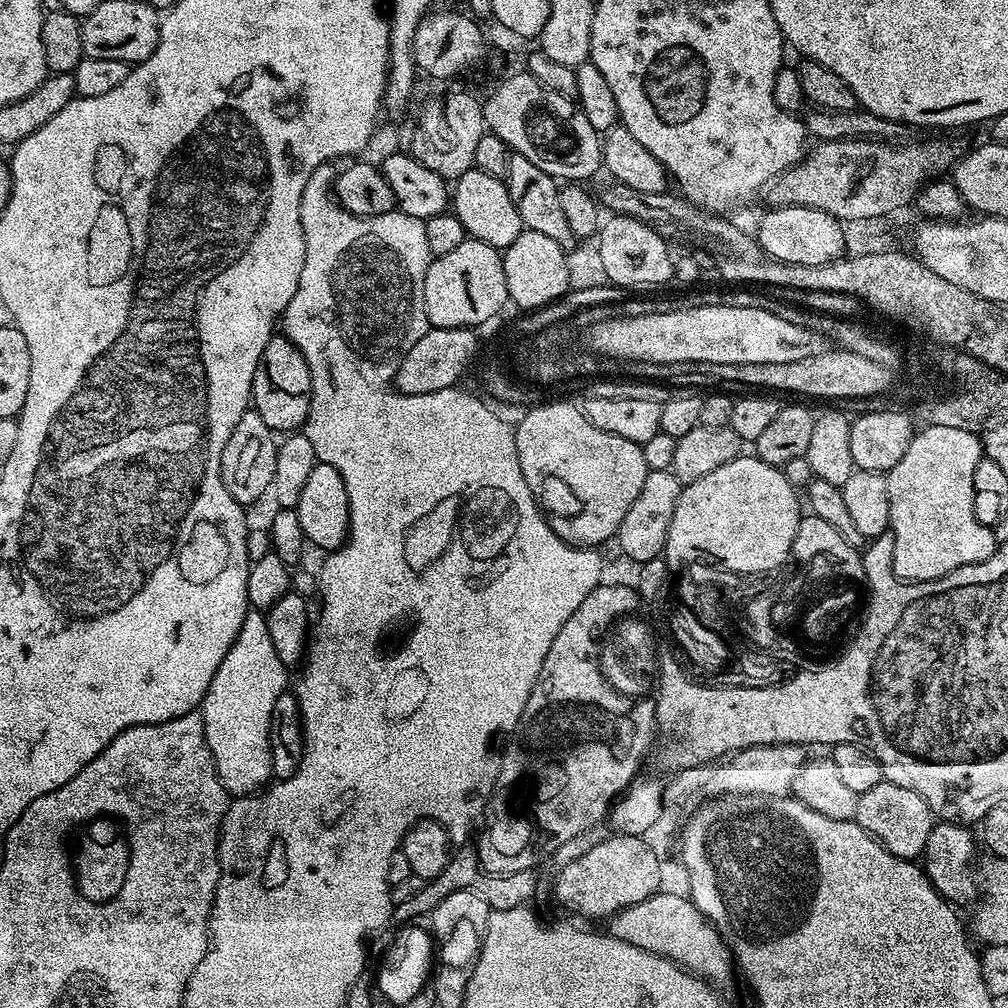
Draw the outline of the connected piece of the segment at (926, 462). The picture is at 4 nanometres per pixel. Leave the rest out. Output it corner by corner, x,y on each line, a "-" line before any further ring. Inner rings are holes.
927,425
921,427
913,435
910,446
906,450
906,454
902,454
902,462
898,462
898,466
894,466
886,474
888,477
888,493
890,494
890,518
888,519
892,537
894,537
894,550
892,551
892,569
899,580
937,580
946,574
950,574
950,570
958,570
962,566
970,566
974,562
982,562
986,558
990,558
990,554
994,554
998,543
996,533
989,525
980,524
978,518
974,518
974,470
978,466
978,462
982,459
982,440
975,432
967,432
966,430
956,430
953,427

